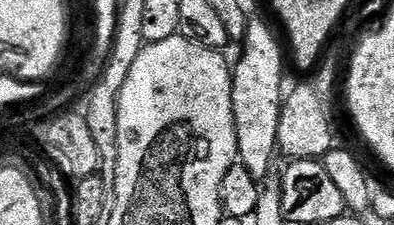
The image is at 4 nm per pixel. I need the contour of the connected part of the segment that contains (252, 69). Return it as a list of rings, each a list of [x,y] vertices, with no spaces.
[[[251,18],[247,25],[246,35],[241,42],[242,60],[237,64],[236,62],[232,67],[232,78],[234,84],[232,85],[232,109],[234,110],[234,124],[236,125],[236,133],[238,134],[238,159],[246,166],[248,171],[252,173],[252,177],[259,181],[265,180],[271,174],[270,162],[273,161],[274,155],[278,151],[278,130],[280,129],[280,113],[282,112],[282,101],[284,98],[284,87],[282,91],[282,47],[278,44],[278,39],[274,36],[274,31],[262,19]]]

